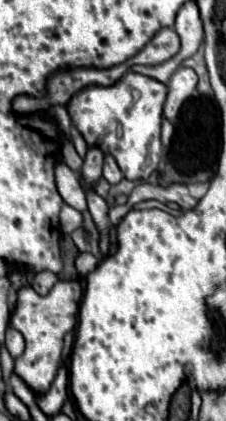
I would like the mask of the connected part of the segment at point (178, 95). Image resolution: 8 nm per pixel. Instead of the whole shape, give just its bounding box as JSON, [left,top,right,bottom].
[163,67,197,121]

